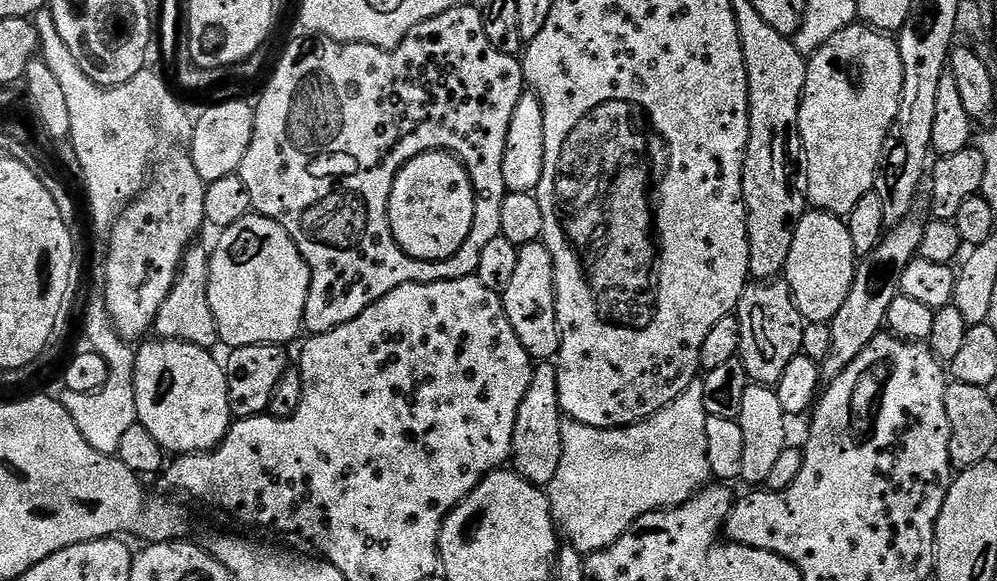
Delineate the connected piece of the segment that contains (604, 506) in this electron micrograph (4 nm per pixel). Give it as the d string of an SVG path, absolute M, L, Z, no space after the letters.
M693 382L674 402L658 410L650 418L625 428L595 428L577 420L565 419L560 425L562 462L558 474L547 485L546 495L552 505L552 515L568 535L567 543L581 554L603 552L647 512L674 508L684 504L713 479L710 458L706 454L706 422L708 411L702 402L703 383Z

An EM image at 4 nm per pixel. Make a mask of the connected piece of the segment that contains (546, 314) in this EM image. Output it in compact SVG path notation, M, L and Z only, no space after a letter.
M542 242L519 245L518 266L514 279L502 293L506 318L514 326L514 334L536 362L548 362L559 353L560 330L556 327L556 279L550 250Z

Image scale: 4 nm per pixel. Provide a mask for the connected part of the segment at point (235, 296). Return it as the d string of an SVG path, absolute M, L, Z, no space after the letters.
M259 214L243 216L234 226L223 229L219 233L220 241L210 252L210 310L214 310L214 318L220 335L219 343L228 344L229 349L255 344L279 344L288 346L304 328L304 311L306 298L312 281L312 271L302 258L298 246L286 234L286 230L278 222Z

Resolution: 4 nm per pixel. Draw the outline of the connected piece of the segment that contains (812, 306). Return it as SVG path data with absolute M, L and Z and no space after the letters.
M805 211L794 230L790 258L782 273L805 321L827 324L834 314L838 314L838 310L842 310L850 294L850 286L854 286L857 263L858 254L847 223L834 212Z

